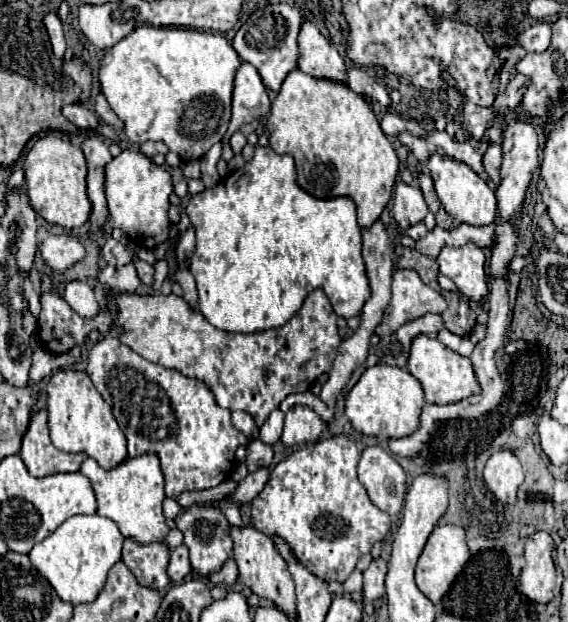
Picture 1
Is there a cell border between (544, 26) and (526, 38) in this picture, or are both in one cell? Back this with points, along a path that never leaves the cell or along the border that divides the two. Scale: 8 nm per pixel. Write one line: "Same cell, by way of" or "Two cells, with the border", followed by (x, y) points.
Same cell, by way of (526, 37)

